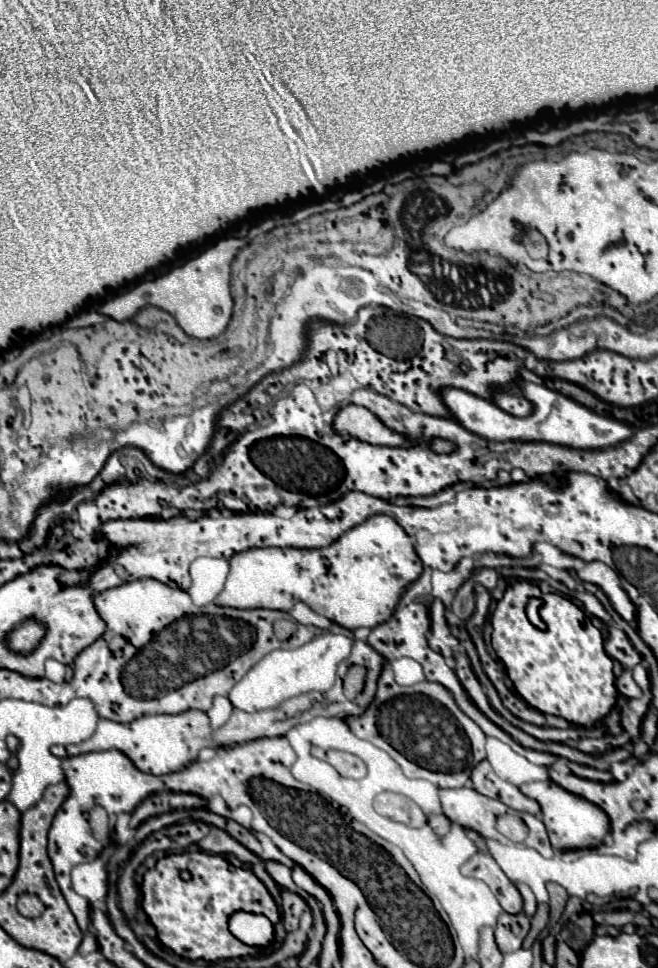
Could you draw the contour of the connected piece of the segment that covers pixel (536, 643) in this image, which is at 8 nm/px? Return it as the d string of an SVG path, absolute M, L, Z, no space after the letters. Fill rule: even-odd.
M517 580L505 590L505 596L497 602L491 624L493 648L499 660L505 664L507 676L511 678L521 698L535 710L561 716L567 722L583 728L591 728L615 706L617 688L613 660L603 648L603 636L591 624L591 620L565 596L555 592L545 594L539 586ZM531 596L543 600L541 616L547 624L547 630L537 630L527 620L525 606Z

